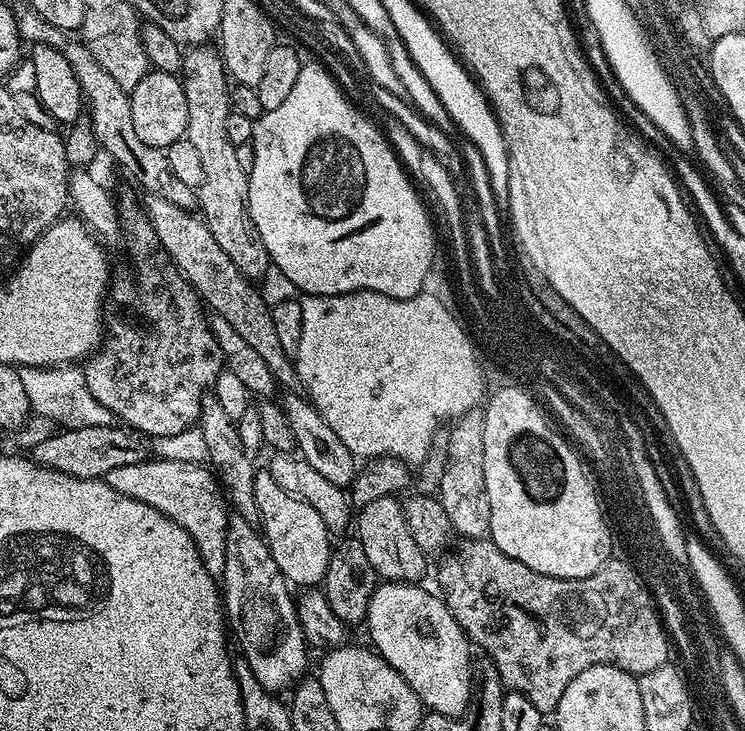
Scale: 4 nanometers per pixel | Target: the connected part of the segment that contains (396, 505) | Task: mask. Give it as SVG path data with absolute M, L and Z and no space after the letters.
M395 495L377 498L359 509L354 520L354 532L366 552L377 577L384 582L415 584L423 581L424 571L430 564L429 557L418 550L418 542L410 538L403 503Z

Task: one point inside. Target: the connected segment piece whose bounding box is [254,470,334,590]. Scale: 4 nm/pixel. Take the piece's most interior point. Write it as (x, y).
(297, 538)

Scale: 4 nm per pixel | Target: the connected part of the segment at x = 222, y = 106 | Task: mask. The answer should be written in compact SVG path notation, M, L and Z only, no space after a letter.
M192 46L183 53L182 83L188 103L188 130L186 138L198 150L202 162L202 186L198 189L198 212L204 225L214 234L214 242L226 250L230 262L238 266L240 273L249 278L257 278L270 268L268 251L258 234L248 209L248 173L249 169L240 165L237 145L226 138L226 118L230 111L230 80L224 70L224 60L219 51L212 46Z

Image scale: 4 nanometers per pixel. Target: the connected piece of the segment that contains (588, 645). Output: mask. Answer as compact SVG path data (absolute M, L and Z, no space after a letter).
M490 538L478 540L461 539L459 543L460 549L457 550L456 556L450 557L449 560L441 559L439 561L439 563L441 562L439 595L442 597L444 605L454 614L458 626L462 626L462 630L469 641L475 647L477 644L478 647L484 648L485 654L492 659L492 664L496 667L494 669L495 675L501 685L513 692L523 692L524 696L530 698L530 702L534 702L534 706L542 714L555 713L562 694L566 694L566 686L570 686L570 682L574 682L574 678L578 678L578 674L582 674L582 670L586 670L590 666L613 664L616 668L621 668L622 671L639 678L642 674L658 670L662 665L669 663L669 634L665 629L660 610L653 599L652 593L649 591L648 585L645 583L645 579L633 568L632 564L612 558L609 559L608 563L603 564L597 572L581 580L578 578L554 578L550 574L538 574L538 570L530 570L530 566L502 554L502 550L498 550L498 546Z

